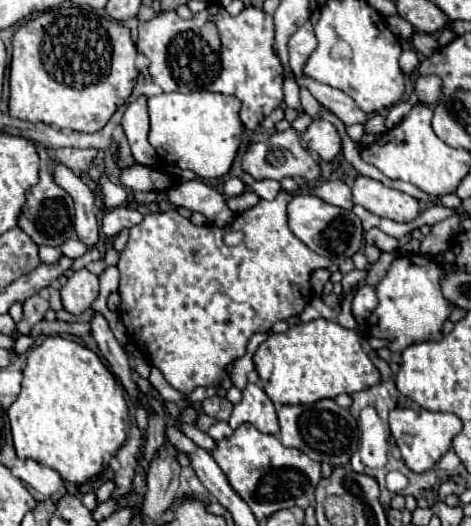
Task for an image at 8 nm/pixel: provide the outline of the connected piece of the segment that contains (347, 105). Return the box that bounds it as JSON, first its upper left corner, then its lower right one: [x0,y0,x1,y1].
[297,76,367,126]

